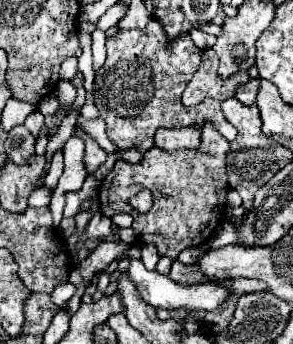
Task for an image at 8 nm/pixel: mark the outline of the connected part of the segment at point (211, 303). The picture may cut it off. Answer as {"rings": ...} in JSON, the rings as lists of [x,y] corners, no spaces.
{"rings":[[[132,260],[130,268],[128,268],[130,280],[134,282],[140,298],[154,306],[154,308],[166,308],[166,310],[176,310],[176,308],[186,308],[186,310],[216,310],[220,308],[224,302],[228,302],[232,298],[232,290],[226,288],[220,282],[200,282],[200,284],[182,284],[182,282],[174,282],[170,276],[158,274],[156,270],[150,272],[144,268],[144,264],[140,260]]]}

